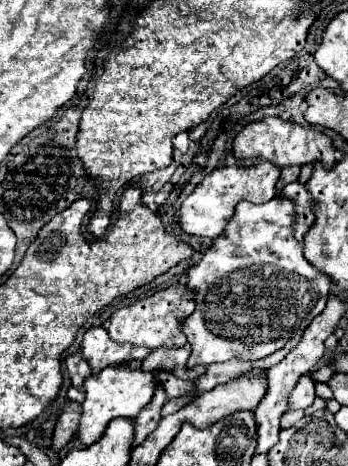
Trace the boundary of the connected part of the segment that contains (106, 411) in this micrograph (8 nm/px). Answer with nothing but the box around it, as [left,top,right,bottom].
[75,366,191,448]

